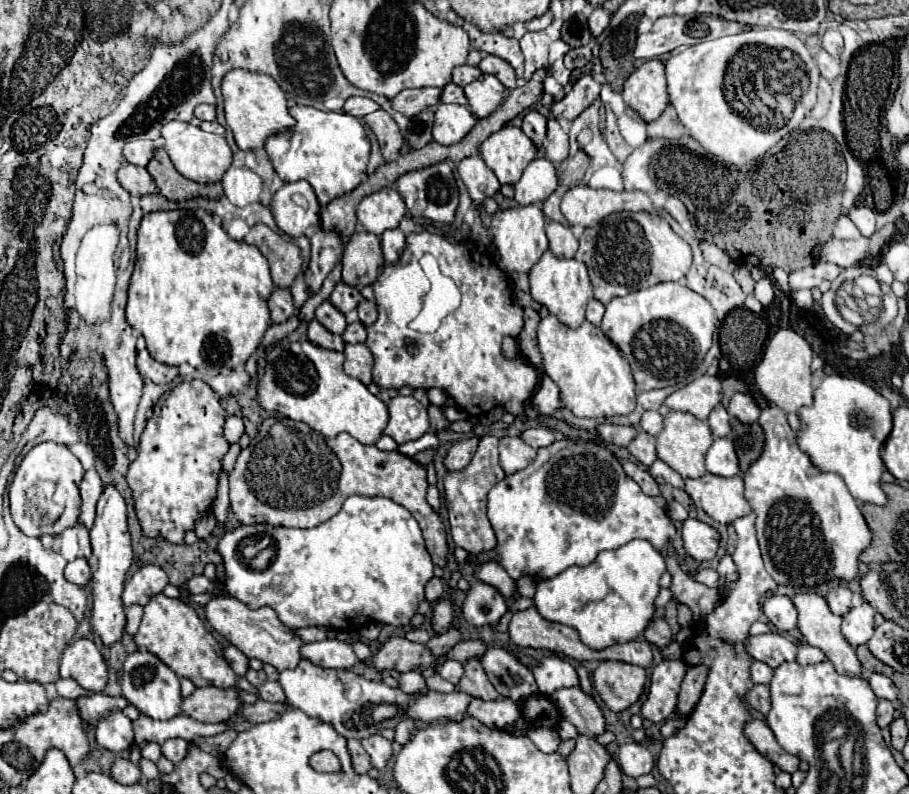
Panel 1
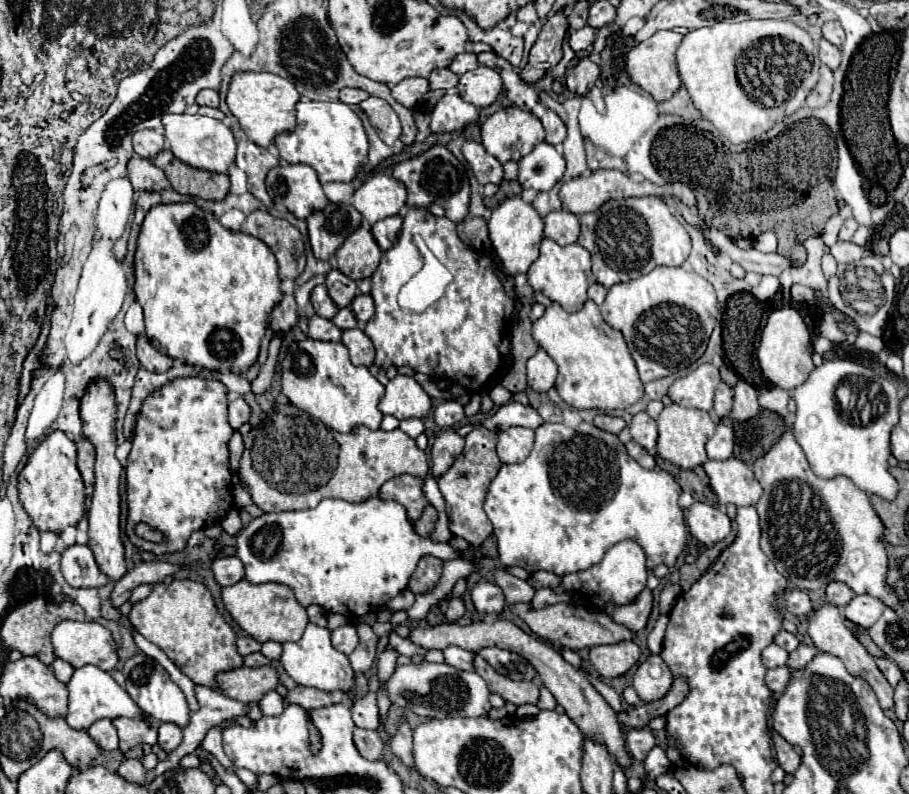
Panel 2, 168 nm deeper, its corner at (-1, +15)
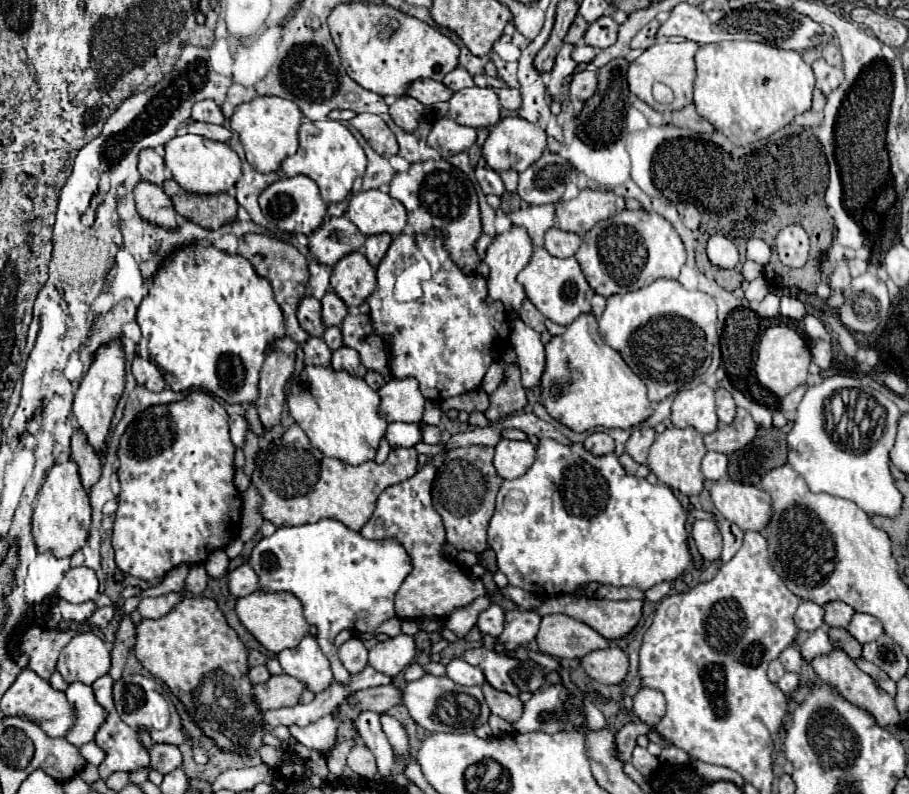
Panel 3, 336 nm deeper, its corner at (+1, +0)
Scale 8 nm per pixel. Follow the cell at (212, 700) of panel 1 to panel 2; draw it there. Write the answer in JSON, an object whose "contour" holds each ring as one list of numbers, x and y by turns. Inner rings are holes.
{"contour":[[268,664,262,668,236,668,232,672,218,674,220,692,228,698,240,700,240,702,260,702,262,696,270,690,276,690,280,684,278,670]]}

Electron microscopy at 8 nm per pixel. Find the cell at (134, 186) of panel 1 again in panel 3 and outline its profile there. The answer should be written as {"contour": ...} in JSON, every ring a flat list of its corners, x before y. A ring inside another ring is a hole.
{"contour":[[140,181,134,187,134,199,136,199,136,209,142,219,162,225,166,229,178,227,178,215,174,211,170,197,162,191,162,187,148,181]]}

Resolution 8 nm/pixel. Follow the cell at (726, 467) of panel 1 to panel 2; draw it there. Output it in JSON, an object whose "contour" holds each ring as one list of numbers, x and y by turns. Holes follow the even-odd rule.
{"contour":[[718,424,714,436,706,442,706,452,710,460,728,460,734,448,734,432,730,424]]}

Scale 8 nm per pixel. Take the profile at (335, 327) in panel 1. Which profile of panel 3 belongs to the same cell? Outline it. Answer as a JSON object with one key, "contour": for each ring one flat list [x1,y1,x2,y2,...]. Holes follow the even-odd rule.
{"contour":[[304,297,300,301,300,307,298,307,298,321,302,325,302,329,312,335,312,337,322,337,326,327,324,327,324,321,322,321,322,305,318,299,312,299,312,297]]}

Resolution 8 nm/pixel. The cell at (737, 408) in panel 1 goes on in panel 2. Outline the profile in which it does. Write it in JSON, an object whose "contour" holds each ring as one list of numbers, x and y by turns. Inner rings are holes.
{"contour":[[738,380,738,384,734,386,734,408,726,420,728,422,746,422,746,420,754,418,758,412,760,412,760,406,758,406,756,388,744,380]]}

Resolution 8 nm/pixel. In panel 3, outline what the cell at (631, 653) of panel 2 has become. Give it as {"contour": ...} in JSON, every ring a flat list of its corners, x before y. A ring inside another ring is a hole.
{"contour":[[620,647,592,651,582,657,584,671,604,685,620,685,628,675,628,655]]}

